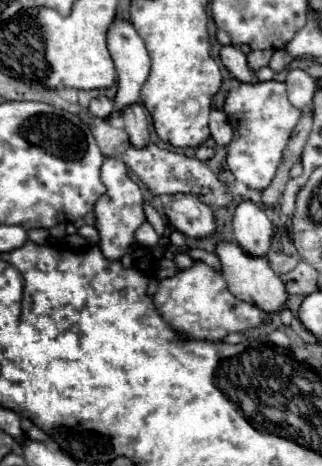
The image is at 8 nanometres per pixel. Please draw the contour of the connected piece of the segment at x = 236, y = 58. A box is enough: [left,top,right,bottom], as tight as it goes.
[220,46,254,82]

